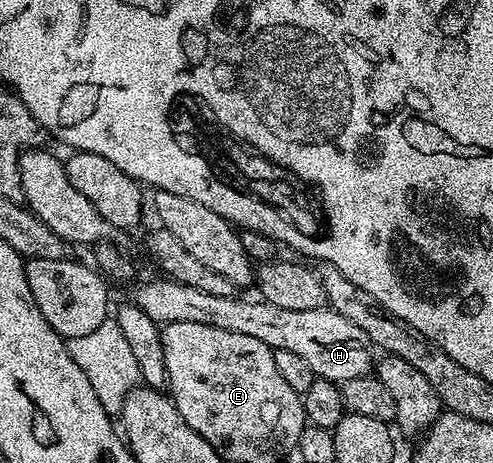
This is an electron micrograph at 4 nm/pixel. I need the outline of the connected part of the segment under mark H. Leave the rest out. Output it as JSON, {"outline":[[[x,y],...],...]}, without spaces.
{"outline":[[[162,279],[147,280],[144,284],[136,283],[130,289],[130,299],[134,304],[145,310],[145,314],[149,314],[149,318],[153,318],[160,326],[173,322],[201,322],[201,326],[217,326],[217,330],[249,334],[249,338],[258,338],[272,350],[289,350],[305,358],[315,377],[320,380],[342,382],[349,378],[370,376],[376,367],[377,352],[369,334],[365,334],[365,330],[360,330],[358,326],[353,326],[349,318],[341,318],[341,314],[337,314],[329,306],[317,310],[284,310],[262,298],[242,300],[242,295],[239,294],[208,294],[206,290],[185,286],[180,280]]]}

